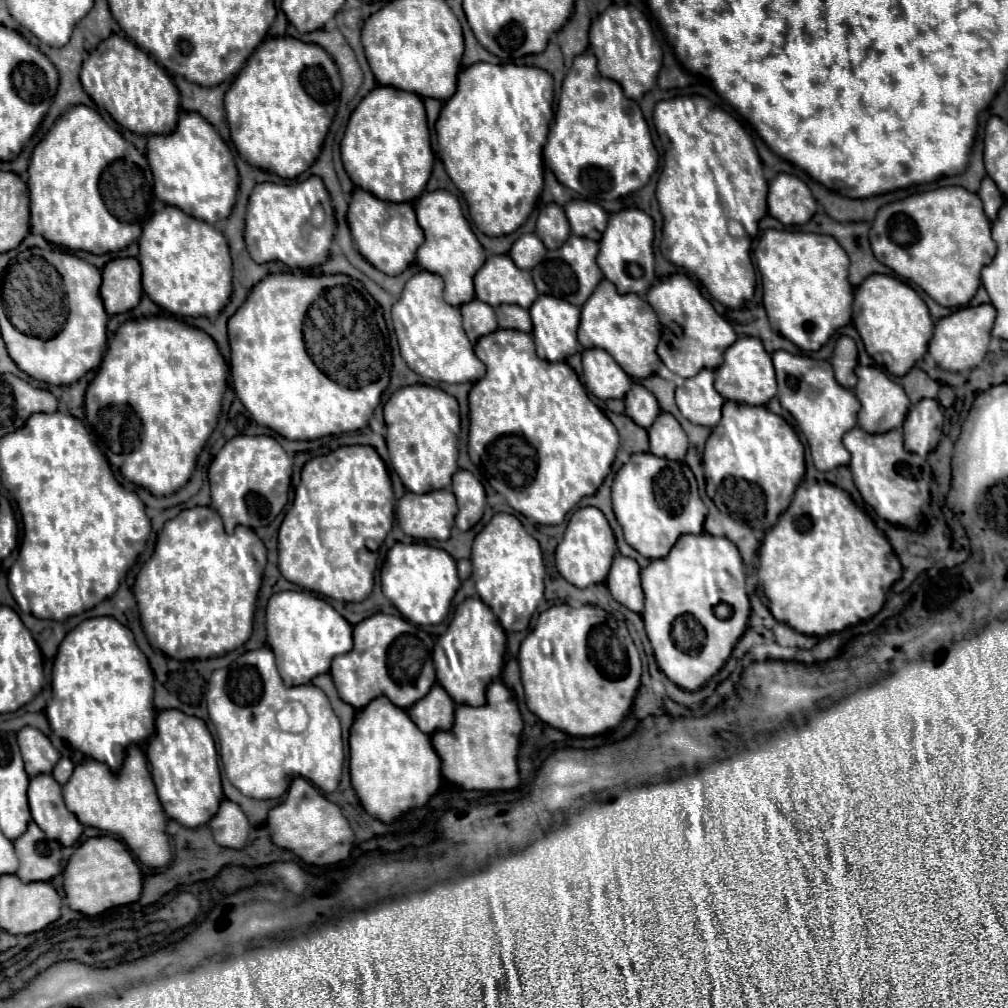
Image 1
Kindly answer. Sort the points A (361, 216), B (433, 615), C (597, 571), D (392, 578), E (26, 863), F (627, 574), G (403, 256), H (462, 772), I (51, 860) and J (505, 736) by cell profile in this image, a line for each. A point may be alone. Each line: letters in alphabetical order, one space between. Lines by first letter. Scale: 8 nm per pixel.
A G
B D
C
E I
F
H J

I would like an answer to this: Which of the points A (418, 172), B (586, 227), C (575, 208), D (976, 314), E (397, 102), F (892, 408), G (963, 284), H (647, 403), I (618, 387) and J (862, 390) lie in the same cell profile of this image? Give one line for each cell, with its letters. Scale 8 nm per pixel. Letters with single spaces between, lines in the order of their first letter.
A E
B C
D
F J
G
H
I

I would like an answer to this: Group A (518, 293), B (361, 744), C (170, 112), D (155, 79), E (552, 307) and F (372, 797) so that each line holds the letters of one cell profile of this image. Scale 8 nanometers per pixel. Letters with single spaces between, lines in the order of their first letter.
A
B F
C D
E

